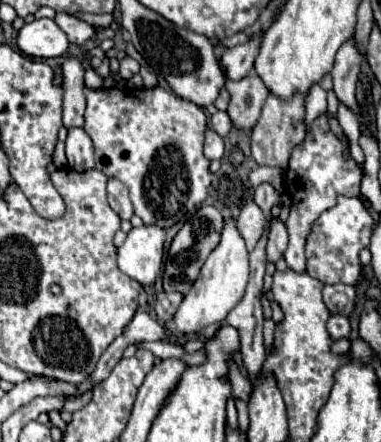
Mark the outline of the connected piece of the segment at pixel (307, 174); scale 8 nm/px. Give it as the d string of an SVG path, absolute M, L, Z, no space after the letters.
M324 112L310 124L310 130L306 132L304 142L292 150L284 176L286 176L286 194L290 196L290 202L292 202L290 216L286 220L290 242L284 252L284 258L288 262L288 268L292 268L296 272L304 272L304 268L306 268L304 242L306 242L308 234L312 232L316 218L324 210L332 208L340 194L360 196L362 168L350 156L348 138L346 136L338 138L330 130L330 116Z

